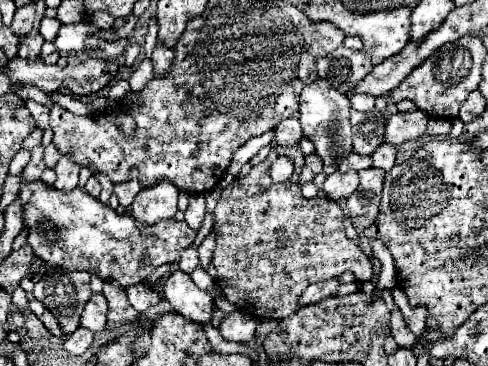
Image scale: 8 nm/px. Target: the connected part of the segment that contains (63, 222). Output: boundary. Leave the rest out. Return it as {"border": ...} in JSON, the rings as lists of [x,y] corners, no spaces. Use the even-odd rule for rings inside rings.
{"border":[[[42,180],[20,186],[18,200],[24,204],[24,228],[34,256],[44,264],[62,266],[64,270],[94,270],[106,280],[116,280],[120,286],[144,282],[162,264],[178,262],[180,252],[192,246],[196,230],[186,222],[160,220],[156,224],[140,224],[130,214],[120,214],[102,204],[80,188],[70,192],[58,190]],[[148,252],[148,268],[140,268],[140,256]]]}

